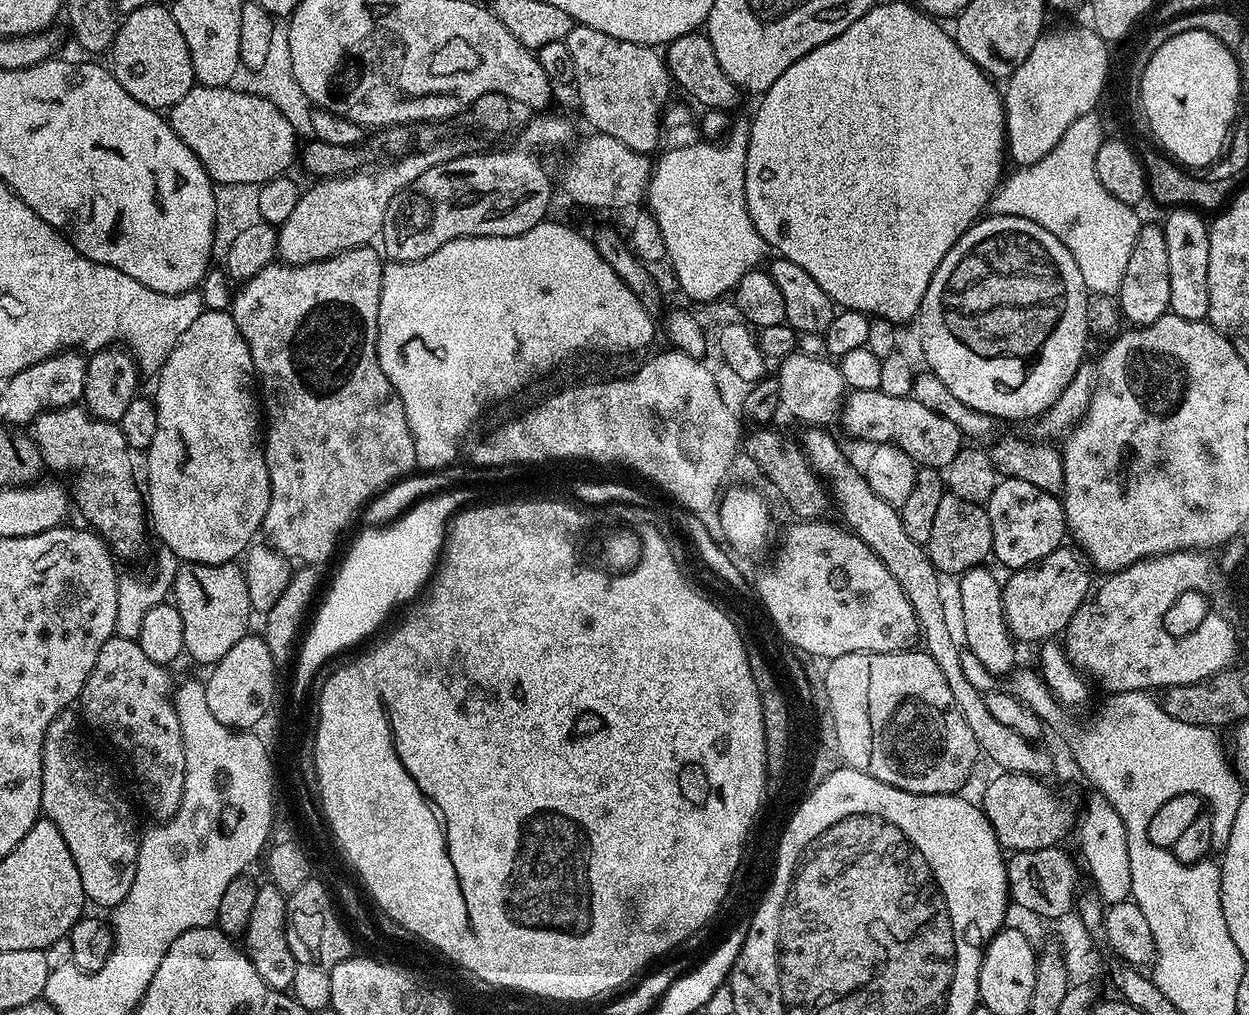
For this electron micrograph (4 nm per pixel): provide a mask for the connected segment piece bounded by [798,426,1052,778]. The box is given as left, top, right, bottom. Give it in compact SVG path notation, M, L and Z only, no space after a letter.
M808 426L803 431L804 433L798 436L798 443L812 471L821 477L826 485L835 511L836 508L840 511L839 519L848 531L864 540L866 546L870 546L870 550L874 550L874 554L882 558L882 566L886 566L886 570L894 574L898 586L902 586L906 598L910 598L920 627L923 651L928 652L934 662L938 662L938 670L942 670L946 686L950 686L950 694L954 694L954 702L958 710L962 710L962 718L966 718L966 726L970 726L970 734L974 734L981 753L985 757L988 755L994 763L1001 764L999 767L1005 772L1025 772L1027 776L1048 778L1052 772L1051 754L1046 749L1039 748L1039 743L1022 738L1022 734L1017 734L1015 730L1002 726L1002 722L997 722L990 715L984 696L966 678L960 655L956 653L956 648L952 648L952 636L949 636L945 627L939 589L941 573L937 572L930 562L925 545L914 542L905 533L900 509L890 506L890 502L878 498L878 494L870 490L870 482L866 482L863 471L848 461L847 454L840 449L839 442L828 433L831 431L827 427Z

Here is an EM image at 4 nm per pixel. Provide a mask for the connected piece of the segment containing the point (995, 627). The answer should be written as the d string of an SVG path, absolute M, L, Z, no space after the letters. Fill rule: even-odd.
M980 565L971 568L959 577L960 595L966 628L966 646L976 654L980 662L995 676L1009 675L1015 669L1016 640L1008 628L1003 608L1002 584L1000 580Z

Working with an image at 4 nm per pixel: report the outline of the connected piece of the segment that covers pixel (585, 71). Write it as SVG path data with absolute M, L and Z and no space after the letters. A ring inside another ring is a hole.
M585 24L572 27L567 44L574 58L574 89L580 99L580 112L592 127L589 129L601 136L618 138L622 146L635 152L655 153L661 147L662 113L670 100L668 91L674 88L665 57L655 47L610 38L610 34Z

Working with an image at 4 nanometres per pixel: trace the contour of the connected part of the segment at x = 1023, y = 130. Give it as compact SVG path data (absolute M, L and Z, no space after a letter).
M1081 26L1076 27L1073 32L1052 32L1050 30L1045 31L1038 38L1038 42L1034 42L1034 50L1030 50L1030 54L1026 54L1026 58L1020 63L1019 66L1014 69L1012 75L1007 77L1005 87L1002 92L1002 99L1004 101L1004 131L1006 133L1006 152L1016 166L1027 166L1038 162L1042 158L1046 158L1046 154L1050 154L1050 150L1054 150L1054 146L1058 146L1058 142L1066 130L1070 130L1070 124L1075 119L1082 118L1080 112L1085 112L1088 109L1088 104L1093 104L1096 101L1096 92L1100 92L1102 87L1102 81L1104 80L1104 60L1106 57L1105 47L1103 42L1099 40L1098 33L1091 33L1088 27Z

